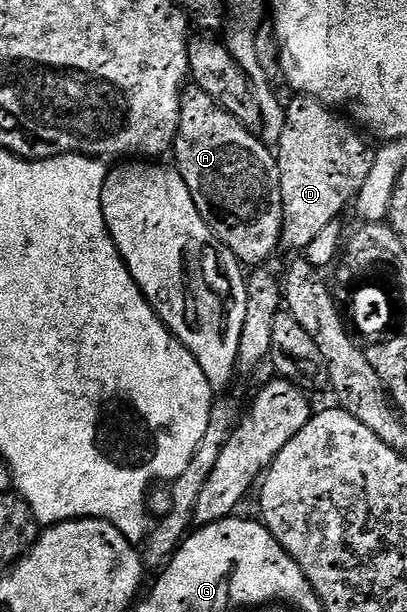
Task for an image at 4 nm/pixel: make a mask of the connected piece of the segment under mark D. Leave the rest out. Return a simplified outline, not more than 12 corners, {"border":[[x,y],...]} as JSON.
{"border":[[311,96],[274,153],[280,236],[304,252],[353,205],[376,150]]}

